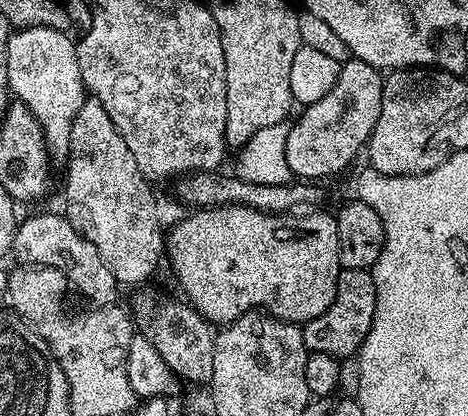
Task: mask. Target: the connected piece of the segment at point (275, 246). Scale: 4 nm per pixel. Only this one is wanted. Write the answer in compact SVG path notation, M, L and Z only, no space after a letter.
M227 204L225 206L211 206L209 208L198 208L187 218L182 218L170 230L170 235L164 238L164 254L168 259L170 257L170 266L174 269L174 274L178 277L178 286L187 294L189 305L193 306L207 322L211 324L229 324L235 322L241 314L249 314L255 308L265 312L273 317L282 319L283 322L292 322L295 324L305 324L311 322L316 316L328 312L328 304L336 300L336 284L338 283L338 274L341 272L342 261L340 260L340 248L338 247L338 220L333 213L321 214L318 208L311 214L302 214L306 212L291 212L289 214L265 214L256 208L247 206L235 206Z

